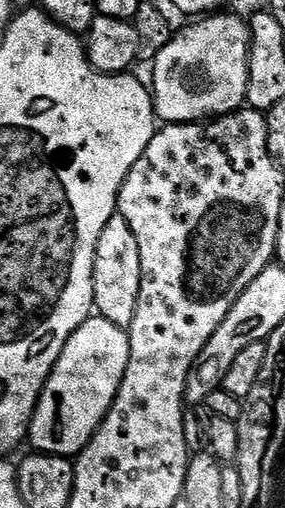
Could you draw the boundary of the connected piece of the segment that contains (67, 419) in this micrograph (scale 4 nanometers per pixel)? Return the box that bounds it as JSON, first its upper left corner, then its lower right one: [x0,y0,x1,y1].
[29,315,130,458]

